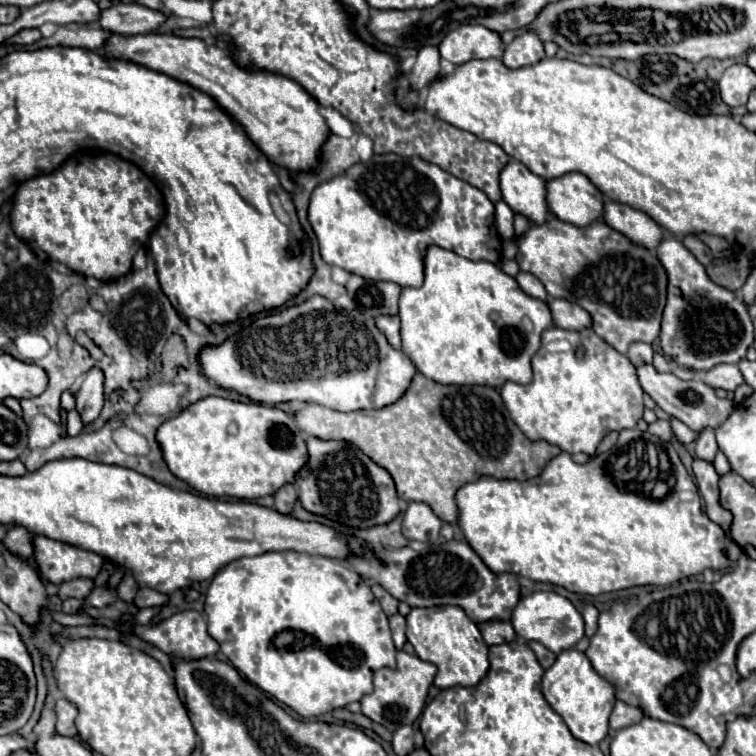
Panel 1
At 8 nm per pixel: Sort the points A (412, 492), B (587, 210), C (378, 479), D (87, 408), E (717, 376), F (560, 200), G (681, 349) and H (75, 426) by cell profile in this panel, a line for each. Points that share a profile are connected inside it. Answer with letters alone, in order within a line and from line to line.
A
B F
C
D
E
G
H

